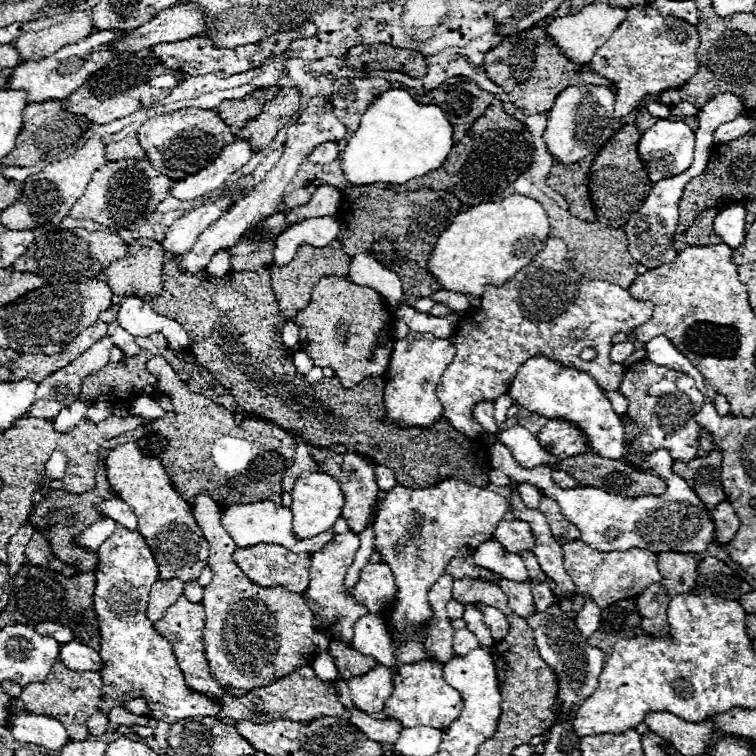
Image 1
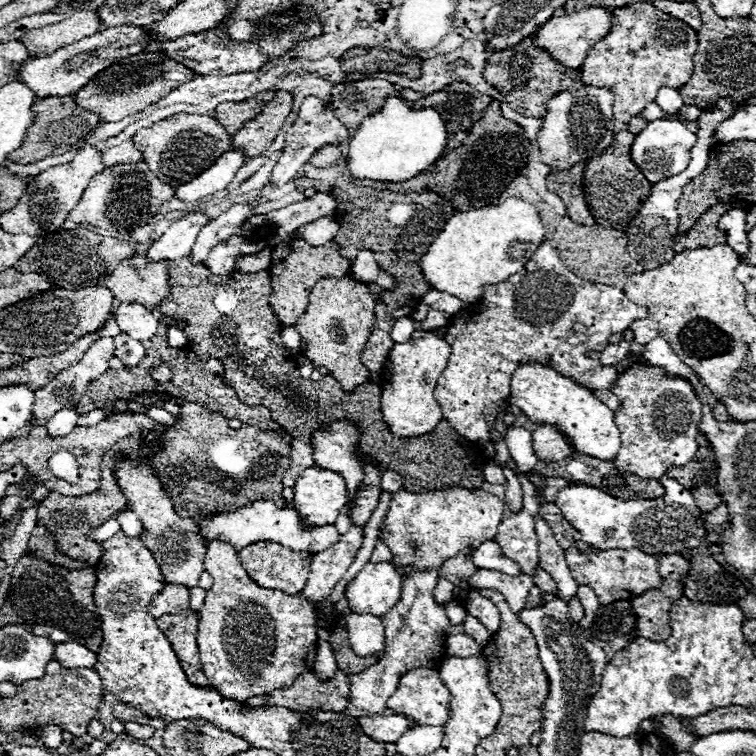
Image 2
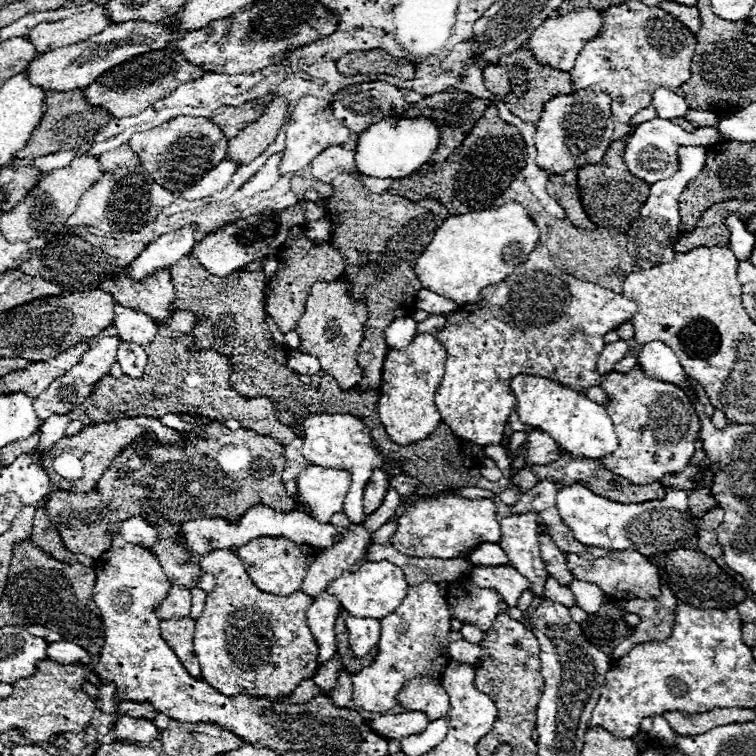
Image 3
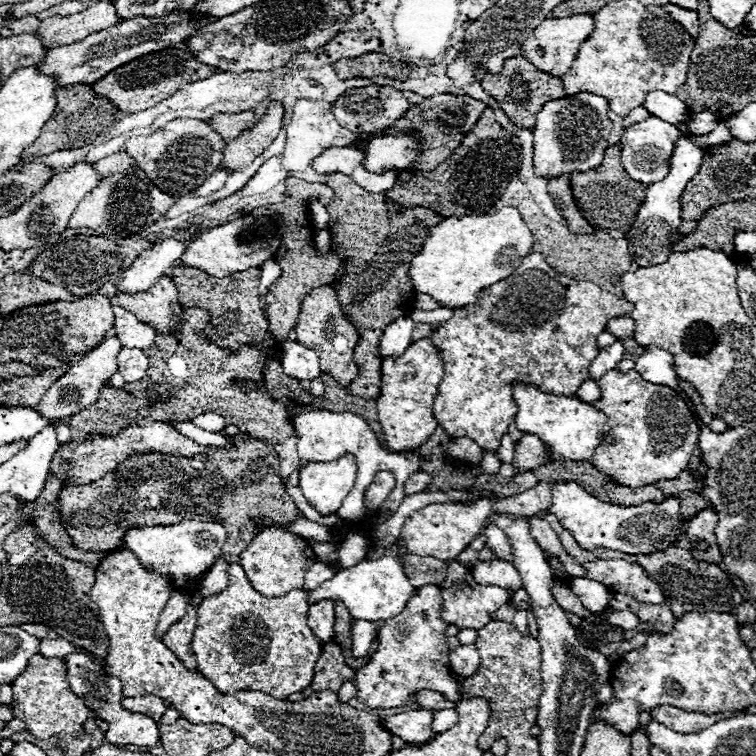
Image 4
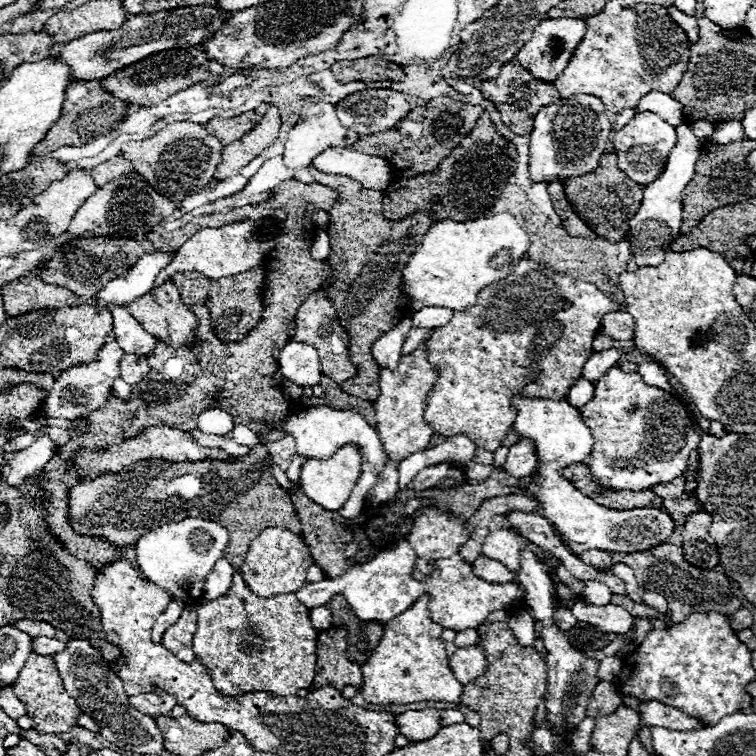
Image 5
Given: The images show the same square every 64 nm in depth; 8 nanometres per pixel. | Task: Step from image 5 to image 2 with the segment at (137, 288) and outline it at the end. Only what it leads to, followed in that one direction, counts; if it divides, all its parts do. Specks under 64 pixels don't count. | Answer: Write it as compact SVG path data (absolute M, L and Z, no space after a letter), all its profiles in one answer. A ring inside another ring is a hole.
M192 212L174 222L150 248L150 260L178 260L192 252L192 246L200 230L208 224L208 216L202 212Z

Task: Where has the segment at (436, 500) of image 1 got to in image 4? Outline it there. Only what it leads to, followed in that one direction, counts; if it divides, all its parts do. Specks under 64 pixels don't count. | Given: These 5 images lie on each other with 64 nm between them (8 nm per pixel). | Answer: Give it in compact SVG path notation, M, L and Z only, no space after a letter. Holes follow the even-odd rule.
M480 498L476 502L446 502L446 504L428 504L424 508L420 508L418 512L414 512L402 526L400 530L400 538L398 544L402 544L410 554L418 554L418 556L434 556L434 558L442 558L442 560L456 560L458 554L474 540L480 536L480 532L484 532L486 536L486 546L490 546L495 554L498 554L502 560L512 562L512 552L510 552L510 544L504 536L504 532L494 526L494 524L486 524L490 516L490 508L492 508L492 500L490 498ZM434 584L420 586L412 598L406 602L404 610L380 622L378 630L378 650L368 662L356 672L356 698L368 708L398 708L410 704L412 692L426 688L436 688L444 692L448 700L456 702L458 688L454 678L450 676L450 660L448 660L448 642L446 642L446 628L448 624L440 618L444 610L444 600L440 596L440 588Z

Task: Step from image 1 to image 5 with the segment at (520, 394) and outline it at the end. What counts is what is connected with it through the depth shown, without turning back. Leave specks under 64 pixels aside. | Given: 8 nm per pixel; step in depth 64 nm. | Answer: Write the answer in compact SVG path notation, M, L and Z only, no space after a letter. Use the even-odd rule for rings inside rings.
M514 396L512 406L516 408L516 420L512 428L520 438L530 438L538 448L538 468L534 472L534 484L526 490L534 496L540 496L540 504L546 512L546 518L556 528L564 544L570 546L572 554L582 554L584 550L606 550L606 552L644 552L664 544L674 532L672 516L662 508L632 508L632 510L614 510L602 504L596 504L592 498L582 494L570 482L564 482L560 468L576 464L576 460L588 460L594 438L590 428L584 424L580 408L572 406L568 400L550 400L550 398L524 398Z

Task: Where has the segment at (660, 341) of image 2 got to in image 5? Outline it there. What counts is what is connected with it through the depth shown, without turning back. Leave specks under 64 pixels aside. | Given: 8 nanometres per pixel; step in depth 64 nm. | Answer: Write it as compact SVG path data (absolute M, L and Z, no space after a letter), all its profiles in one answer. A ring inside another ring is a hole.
M652 360L642 362L642 364L638 364L638 372L646 384L652 384L656 388L672 388L668 378L666 378L664 366L660 366L658 362L652 362Z

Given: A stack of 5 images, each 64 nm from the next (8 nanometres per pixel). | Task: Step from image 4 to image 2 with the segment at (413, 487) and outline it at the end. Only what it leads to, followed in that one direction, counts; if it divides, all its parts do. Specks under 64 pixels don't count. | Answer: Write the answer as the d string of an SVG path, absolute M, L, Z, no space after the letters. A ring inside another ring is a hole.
M382 470L382 478L380 478L380 486L384 492L398 492L402 490L402 478L394 472L394 470Z

